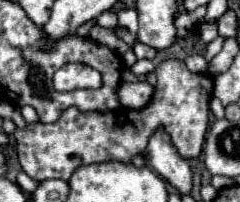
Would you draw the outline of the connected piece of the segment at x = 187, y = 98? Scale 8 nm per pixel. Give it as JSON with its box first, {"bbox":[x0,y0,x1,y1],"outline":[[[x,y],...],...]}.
{"bbox":[17,59,213,183],"outline":[[[167,59],[157,67],[157,85],[151,103],[143,109],[121,109],[117,113],[81,113],[69,107],[57,123],[33,123],[27,129],[17,129],[17,155],[23,171],[37,183],[47,179],[69,179],[81,165],[123,161],[129,163],[133,155],[145,153],[151,133],[163,125],[171,135],[175,147],[185,159],[199,157],[205,131],[209,127],[209,99],[213,93],[213,79],[209,75],[191,73],[183,61]]]}

